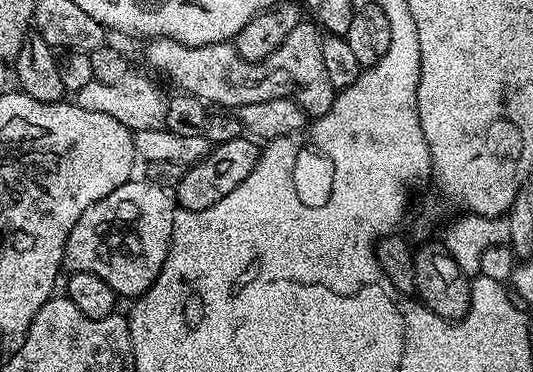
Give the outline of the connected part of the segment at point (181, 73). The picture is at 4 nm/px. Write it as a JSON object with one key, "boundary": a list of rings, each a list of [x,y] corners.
{"boundary":[[[302,21],[289,33],[286,41],[257,63],[246,61],[239,55],[235,46],[231,42],[211,43],[210,45],[198,45],[197,47],[187,47],[173,39],[149,39],[144,51],[144,59],[160,75],[166,75],[170,82],[176,86],[183,94],[193,95],[204,100],[205,104],[215,105],[220,109],[235,109],[242,105],[251,105],[253,101],[274,101],[275,99],[292,99],[304,110],[305,116],[319,117],[325,115],[332,107],[332,102],[336,99],[337,88],[332,82],[326,61],[322,61],[322,38],[321,32],[308,23]]]}

